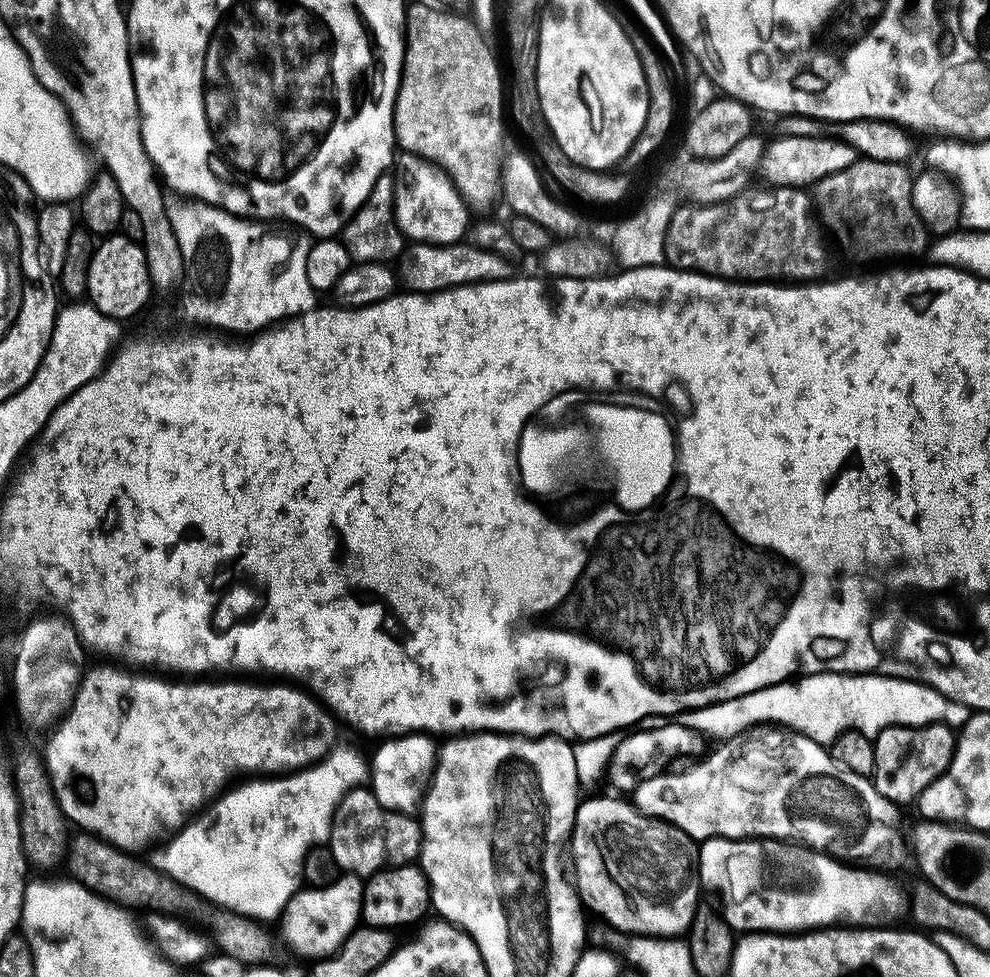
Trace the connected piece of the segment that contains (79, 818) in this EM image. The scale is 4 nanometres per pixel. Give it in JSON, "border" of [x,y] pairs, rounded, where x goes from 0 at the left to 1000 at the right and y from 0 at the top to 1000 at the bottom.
{"border":[[[109,678],[101,679],[105,680],[91,685],[90,688],[88,685],[81,703],[73,713],[73,720],[70,721],[67,732],[56,742],[57,750],[44,762],[42,781],[47,789],[48,800],[53,805],[56,817],[61,822],[62,829],[65,830],[66,839],[72,841],[76,846],[78,843],[81,846],[78,849],[84,850],[86,853],[100,856],[102,860],[108,860],[114,869],[141,868],[144,864],[152,863],[153,860],[161,861],[162,852],[174,854],[185,847],[195,833],[201,832],[207,824],[217,819],[239,796],[245,795],[247,792],[290,792],[310,786],[326,778],[340,760],[340,738],[337,736],[336,730],[332,729],[322,716],[302,703],[292,702],[287,698],[275,698],[275,701],[254,700],[251,697],[254,695],[251,694],[226,694],[223,695],[226,696],[223,700],[183,698],[181,695],[167,694],[162,690],[142,690],[140,687],[126,686],[124,683],[114,682]]]}

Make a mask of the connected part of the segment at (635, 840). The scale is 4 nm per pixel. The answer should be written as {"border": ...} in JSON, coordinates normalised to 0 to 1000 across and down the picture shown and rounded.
{"border":[[[618,815],[587,818],[576,862],[584,862],[586,856],[596,860],[594,866],[600,866],[600,876],[606,880],[616,913],[630,921],[636,931],[634,938],[642,939],[640,933],[646,927],[651,942],[663,950],[663,960],[690,959],[699,948],[709,917],[704,861],[672,839],[651,835],[630,819]]]}

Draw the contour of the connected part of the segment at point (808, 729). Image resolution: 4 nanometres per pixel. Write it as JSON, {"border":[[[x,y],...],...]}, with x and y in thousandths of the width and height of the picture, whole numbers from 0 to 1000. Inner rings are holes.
{"border":[[[825,688],[762,706],[758,710],[749,710],[745,714],[731,716],[731,745],[745,752],[764,742],[788,742],[810,750],[831,764],[839,763],[852,749],[864,748],[878,755],[884,755],[891,747],[900,744],[930,745],[931,742],[954,741],[961,745],[971,744],[977,734],[977,726],[956,714],[949,708],[935,700],[909,693],[891,692],[888,689],[846,689]]]}

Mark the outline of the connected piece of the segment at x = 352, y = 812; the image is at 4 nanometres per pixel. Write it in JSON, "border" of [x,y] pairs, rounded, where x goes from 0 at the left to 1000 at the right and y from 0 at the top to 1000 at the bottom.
{"border":[[[371,806],[355,807],[335,835],[333,867],[340,889],[371,899],[388,888],[417,883],[424,875],[425,844],[416,838],[386,825]]]}

